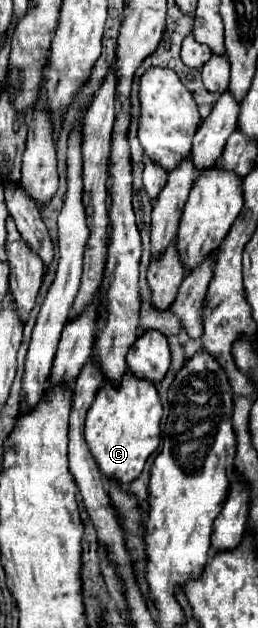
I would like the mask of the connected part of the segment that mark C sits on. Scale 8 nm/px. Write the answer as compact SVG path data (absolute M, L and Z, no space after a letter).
M122 376L118 388L104 384L90 406L86 416L86 442L92 456L96 458L100 470L108 478L116 478L122 484L130 484L140 476L148 456L160 444L160 420L162 420L162 402L156 390L156 384L146 384L146 380L134 380L134 376Z

